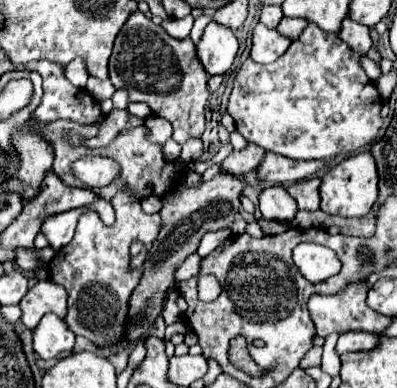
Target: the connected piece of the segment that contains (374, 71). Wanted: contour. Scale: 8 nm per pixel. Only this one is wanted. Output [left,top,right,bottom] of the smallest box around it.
[361,57,381,81]

